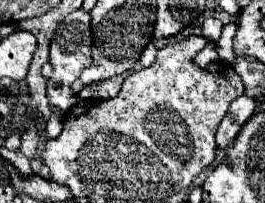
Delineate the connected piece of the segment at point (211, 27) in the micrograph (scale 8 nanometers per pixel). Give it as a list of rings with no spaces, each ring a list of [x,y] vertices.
[[[206,18],[204,24],[202,24],[202,36],[208,40],[208,42],[216,42],[220,38],[220,32],[222,32],[222,22],[218,18]]]

